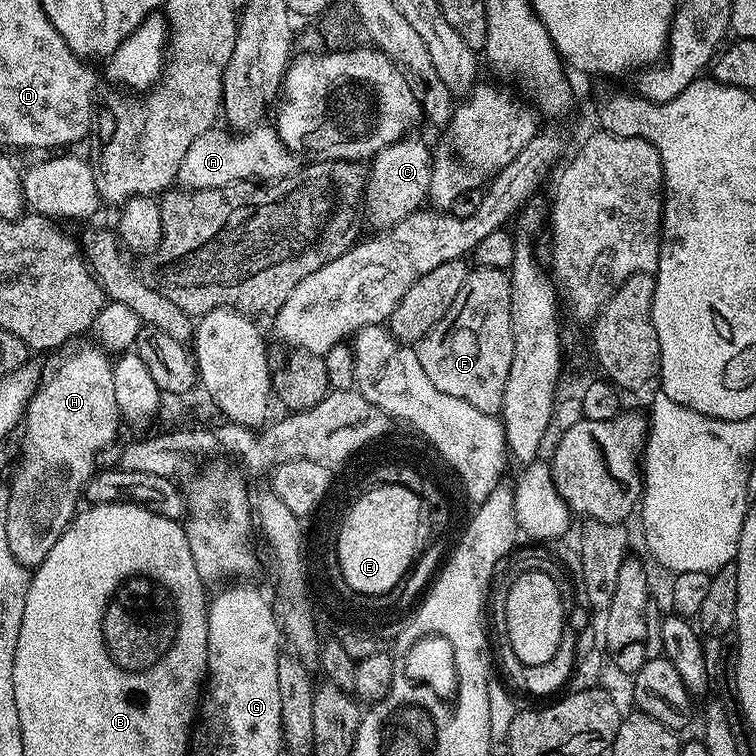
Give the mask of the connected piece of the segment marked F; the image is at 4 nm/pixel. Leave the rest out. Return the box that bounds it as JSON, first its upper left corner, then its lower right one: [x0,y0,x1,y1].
[416,267,514,416]

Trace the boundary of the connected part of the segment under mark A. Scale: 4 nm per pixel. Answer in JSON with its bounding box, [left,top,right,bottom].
[177,124,297,191]

